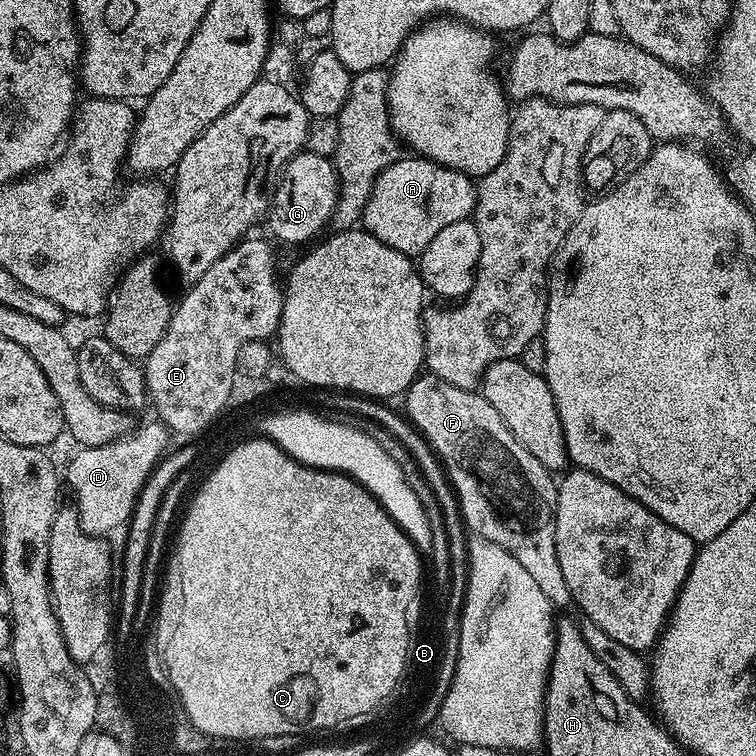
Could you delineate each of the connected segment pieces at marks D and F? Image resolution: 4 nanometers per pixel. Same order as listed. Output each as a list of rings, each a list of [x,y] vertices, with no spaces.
[[[155,423],[144,424],[137,432],[136,429],[129,431],[128,435],[109,444],[80,448],[73,454],[68,464],[68,476],[66,472],[66,488],[72,491],[71,503],[80,519],[80,528],[86,534],[104,538],[107,532],[127,525],[146,478],[169,447],[168,429],[163,423]]]
[[[431,374],[421,375],[408,387],[403,397],[404,408],[412,425],[430,442],[436,451],[436,457],[444,463],[450,482],[456,491],[464,522],[469,533],[479,539],[489,540],[506,550],[526,571],[534,583],[542,589],[542,594],[552,603],[553,609],[572,608],[574,601],[568,589],[566,574],[562,574],[562,566],[558,566],[558,550],[556,549],[556,494],[557,481],[514,434],[510,434],[510,426],[502,422],[502,414],[490,406],[488,399],[479,391],[470,388],[450,386],[450,382],[442,382]]]

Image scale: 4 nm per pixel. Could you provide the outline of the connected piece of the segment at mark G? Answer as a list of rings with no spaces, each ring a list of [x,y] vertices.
[[[302,150],[288,160],[288,165],[280,174],[280,183],[276,185],[276,192],[272,195],[272,206],[268,210],[266,224],[272,227],[273,234],[282,243],[307,245],[321,235],[319,232],[323,228],[329,227],[332,211],[339,197],[340,183],[331,159]]]

